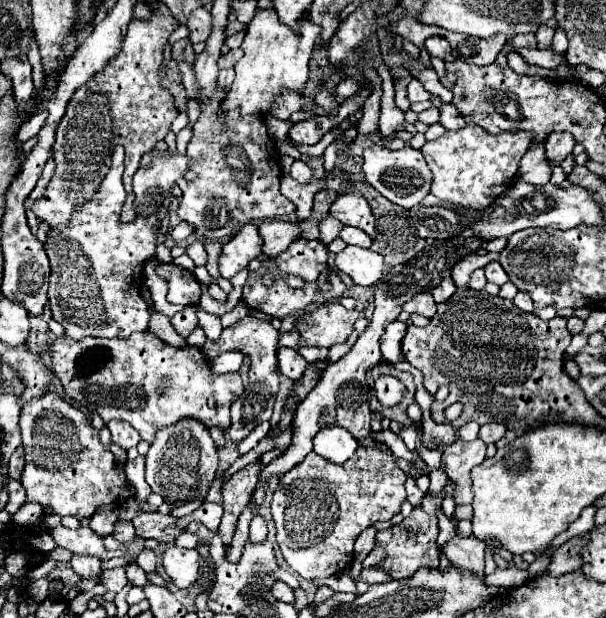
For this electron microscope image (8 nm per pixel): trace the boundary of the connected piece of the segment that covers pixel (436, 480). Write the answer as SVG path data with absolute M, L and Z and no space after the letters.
M431 470L429 478L431 478L429 492L433 492L433 494L439 494L439 492L441 492L441 488L445 486L445 482L449 482L449 478L447 478L445 470Z

